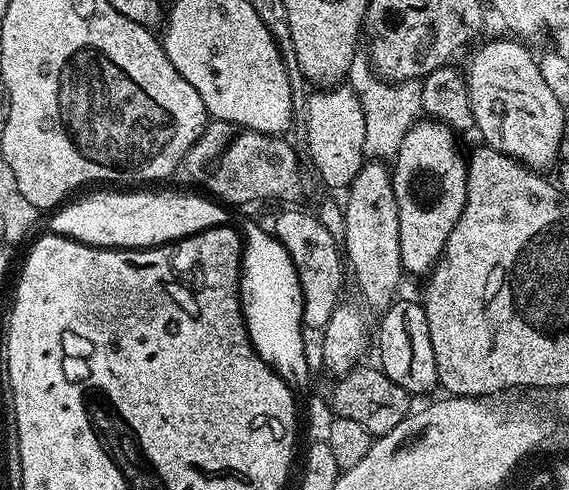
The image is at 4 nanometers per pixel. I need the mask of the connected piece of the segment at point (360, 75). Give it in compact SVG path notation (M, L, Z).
M366 52L355 54L347 70L348 86L359 96L365 115L364 154L375 161L389 161L398 154L405 133L422 114L422 80L407 79L401 83L389 83L374 72Z

